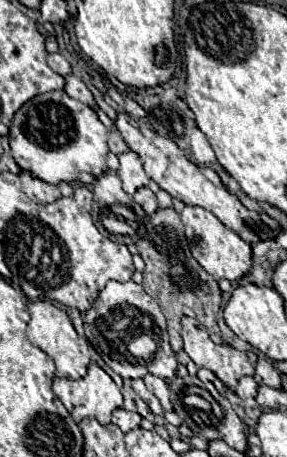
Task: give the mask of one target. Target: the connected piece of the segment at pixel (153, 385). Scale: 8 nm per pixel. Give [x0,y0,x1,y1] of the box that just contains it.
[144,375,172,411]

